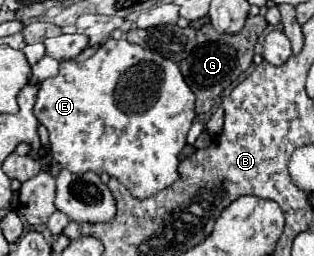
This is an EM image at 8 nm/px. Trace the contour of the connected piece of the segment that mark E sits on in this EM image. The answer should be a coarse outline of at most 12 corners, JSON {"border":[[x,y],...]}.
{"border":[[125,38],[33,108],[53,160],[145,200],[179,180],[195,94]]}

